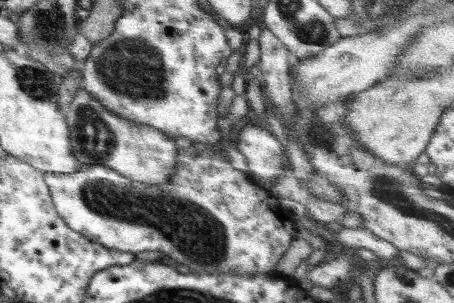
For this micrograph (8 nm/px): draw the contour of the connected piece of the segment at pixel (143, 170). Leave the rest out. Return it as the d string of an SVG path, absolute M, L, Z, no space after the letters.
M82 86L67 105L65 116L70 150L81 165L103 165L135 182L162 185L172 179L179 147L165 133L120 119L120 114L110 113Z

